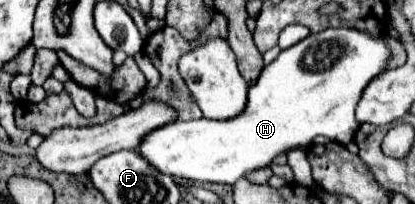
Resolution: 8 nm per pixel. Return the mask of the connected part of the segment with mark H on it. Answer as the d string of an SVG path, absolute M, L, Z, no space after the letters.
M328 28L324 32L310 34L298 44L282 50L278 58L262 70L256 84L248 90L248 104L242 114L230 120L198 118L166 124L144 138L140 144L140 154L152 162L154 168L172 178L236 184L248 172L270 166L278 154L284 154L290 148L308 146L318 134L328 136L340 144L348 144L356 134L356 130L352 130L352 124L358 124L354 118L354 108L362 96L362 90L376 74L384 70L388 58L390 52L384 42L370 38L368 34L354 28Z

